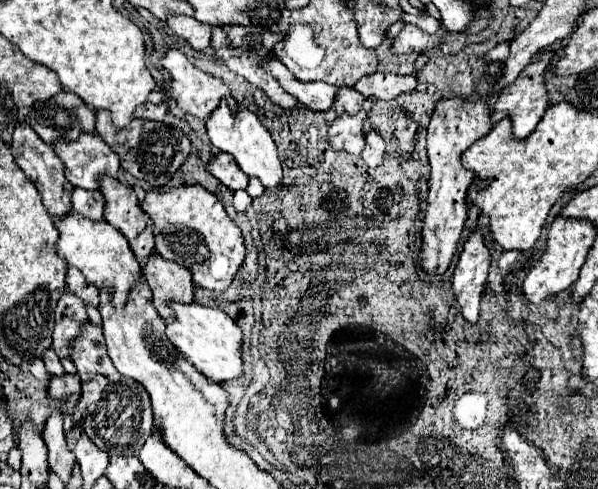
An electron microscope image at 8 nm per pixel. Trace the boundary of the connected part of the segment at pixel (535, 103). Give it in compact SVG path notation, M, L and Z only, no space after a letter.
M544 53L540 55L536 61L532 61L514 83L510 83L508 87L502 89L502 93L494 99L494 111L504 111L508 113L508 119L512 121L512 135L516 139L524 139L528 137L534 127L540 123L544 111L548 109L548 95L546 95L546 85L544 85L544 69L548 67L552 59L552 53Z

